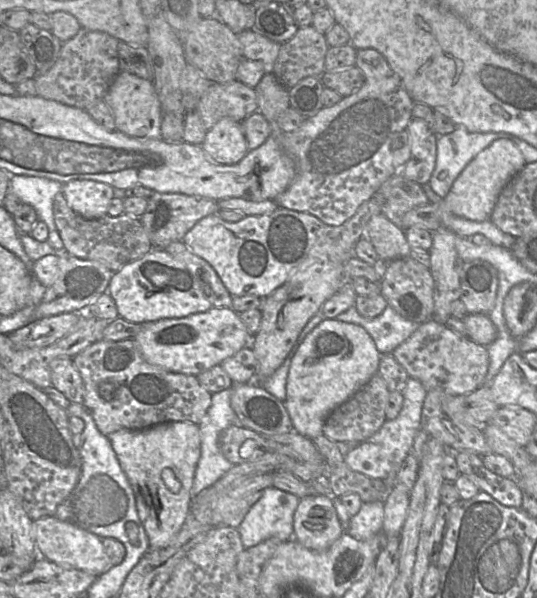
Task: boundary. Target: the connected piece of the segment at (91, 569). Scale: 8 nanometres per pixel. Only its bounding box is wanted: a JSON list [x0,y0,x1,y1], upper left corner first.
[33,516,112,577]

